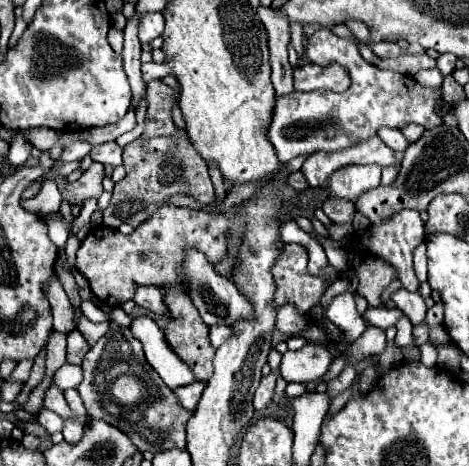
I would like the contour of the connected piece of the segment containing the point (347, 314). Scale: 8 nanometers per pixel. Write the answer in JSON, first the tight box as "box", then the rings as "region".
{"box":[327,291,365,352],"region":[[[351,291],[341,293],[331,301],[327,309],[327,319],[343,331],[343,341],[339,342],[340,352],[345,352],[349,345],[365,331],[365,321],[355,311],[355,293]]]}

